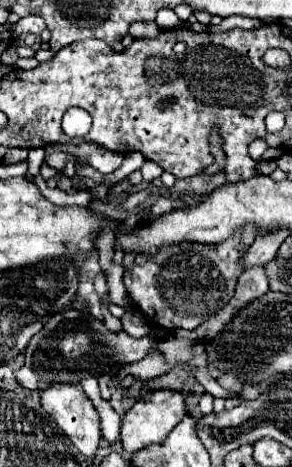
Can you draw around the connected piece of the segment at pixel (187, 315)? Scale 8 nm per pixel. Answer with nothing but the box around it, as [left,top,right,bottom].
[124,231,256,331]

